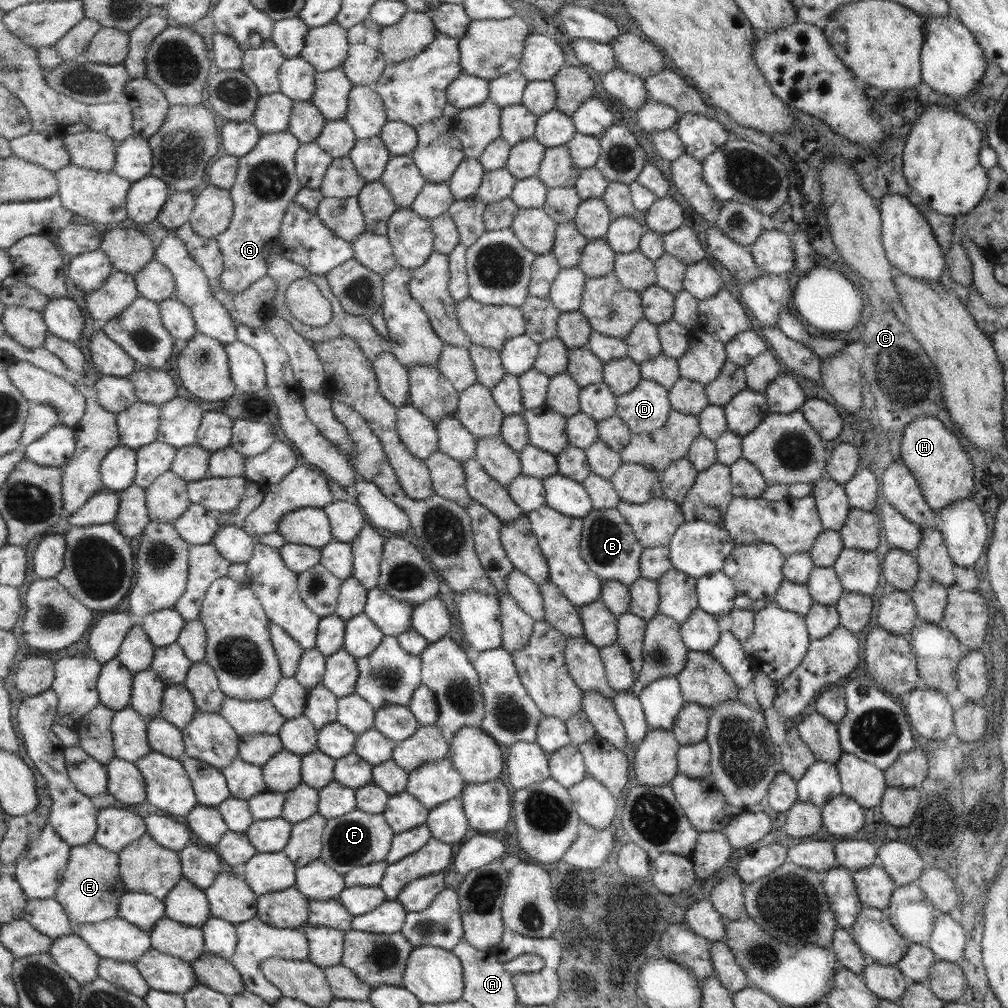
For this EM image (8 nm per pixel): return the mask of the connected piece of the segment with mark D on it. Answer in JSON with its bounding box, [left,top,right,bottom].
[617,378,672,433]

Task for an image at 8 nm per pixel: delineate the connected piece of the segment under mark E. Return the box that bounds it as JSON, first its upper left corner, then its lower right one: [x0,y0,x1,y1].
[55,840,128,925]

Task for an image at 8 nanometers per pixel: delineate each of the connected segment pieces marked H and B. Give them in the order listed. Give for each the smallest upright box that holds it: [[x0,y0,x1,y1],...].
[[898,418,973,513],[581,508,644,586]]

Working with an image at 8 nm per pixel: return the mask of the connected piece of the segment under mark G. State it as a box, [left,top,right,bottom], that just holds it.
[219,132,303,294]

